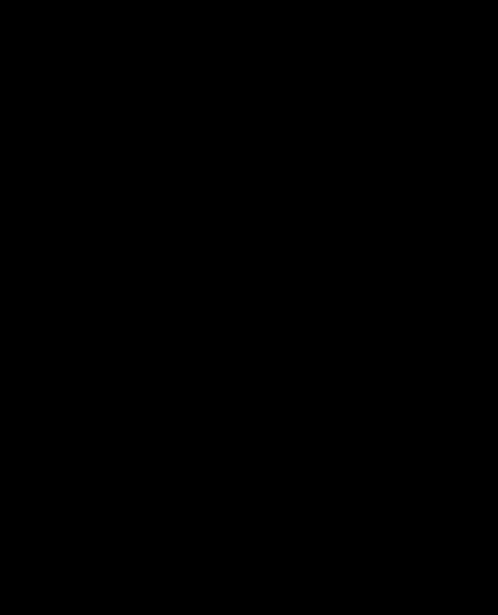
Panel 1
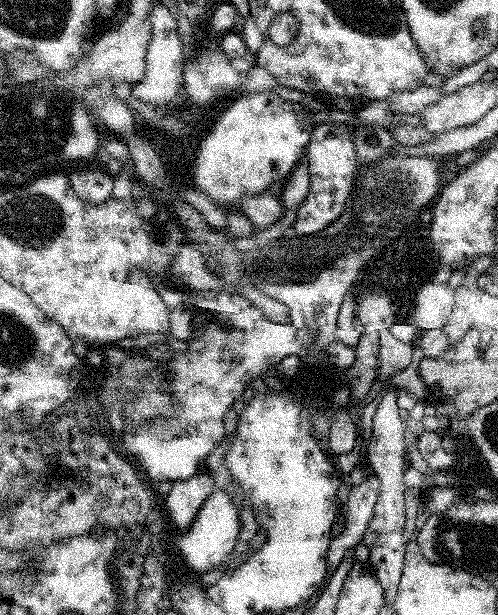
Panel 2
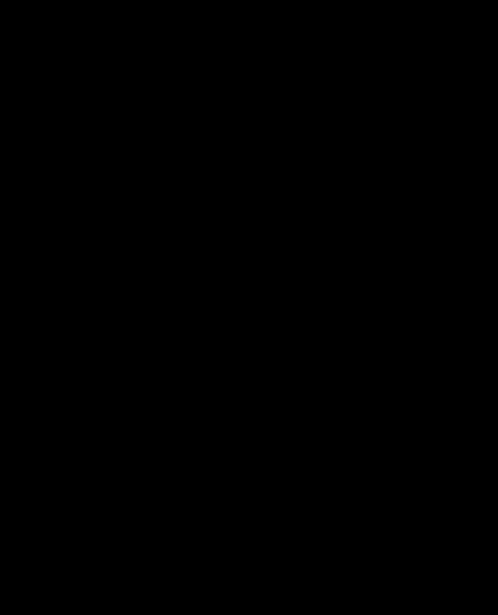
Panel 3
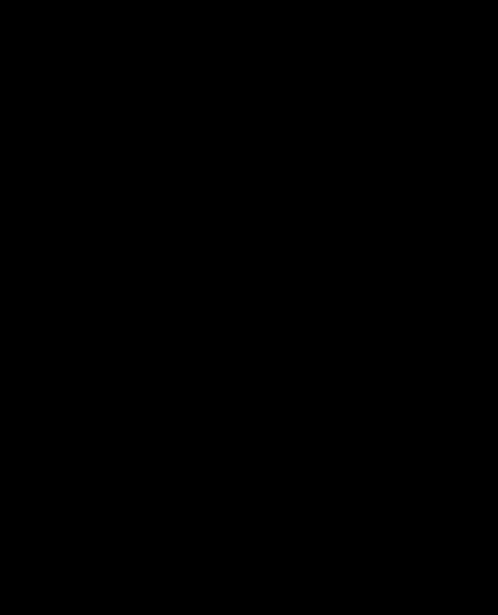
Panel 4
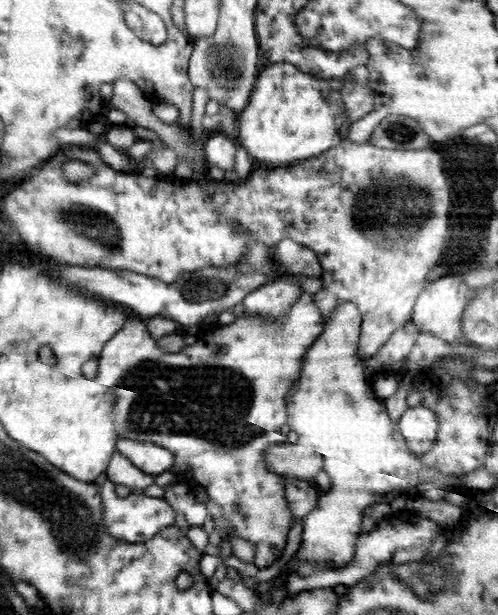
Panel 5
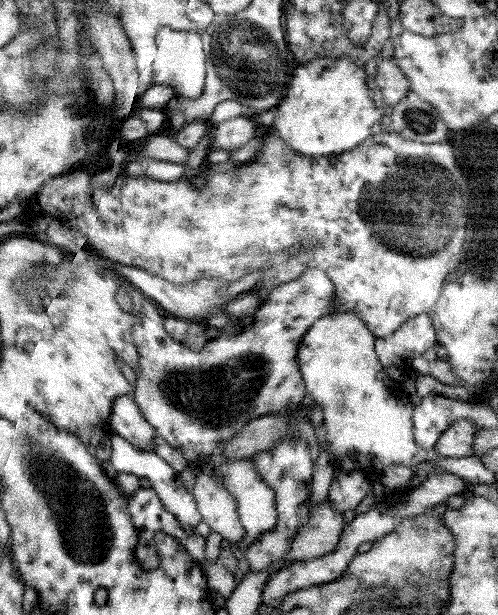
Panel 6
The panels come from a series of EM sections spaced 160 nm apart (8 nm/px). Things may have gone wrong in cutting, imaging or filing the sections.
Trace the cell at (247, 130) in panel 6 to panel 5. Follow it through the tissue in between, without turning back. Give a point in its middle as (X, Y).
(217, 150)

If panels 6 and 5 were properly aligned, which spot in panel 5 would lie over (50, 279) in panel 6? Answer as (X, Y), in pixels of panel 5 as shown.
(53, 275)

